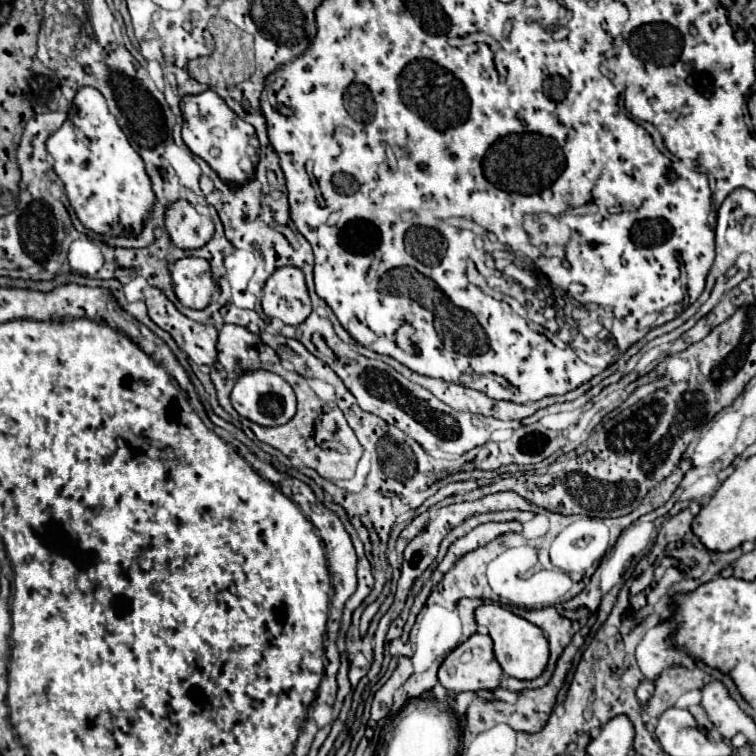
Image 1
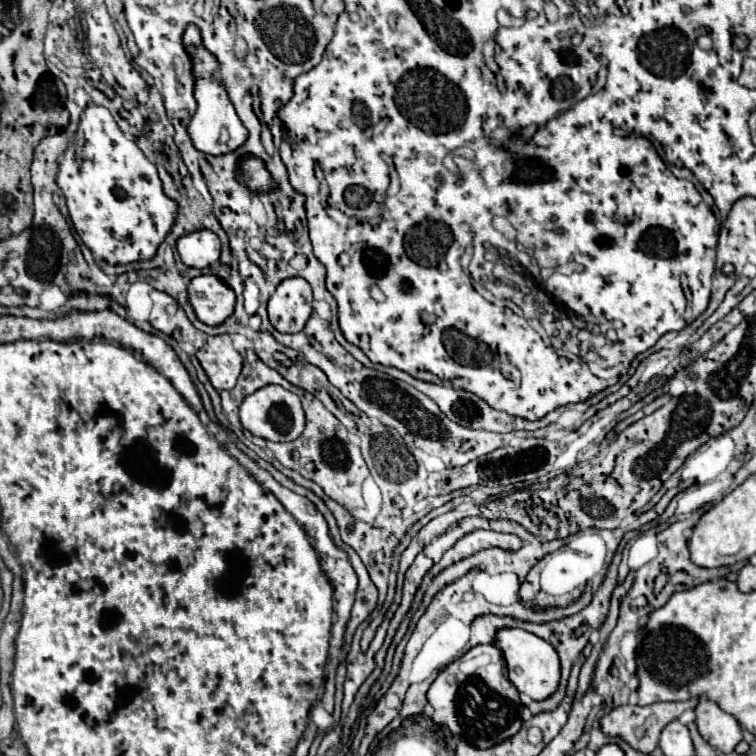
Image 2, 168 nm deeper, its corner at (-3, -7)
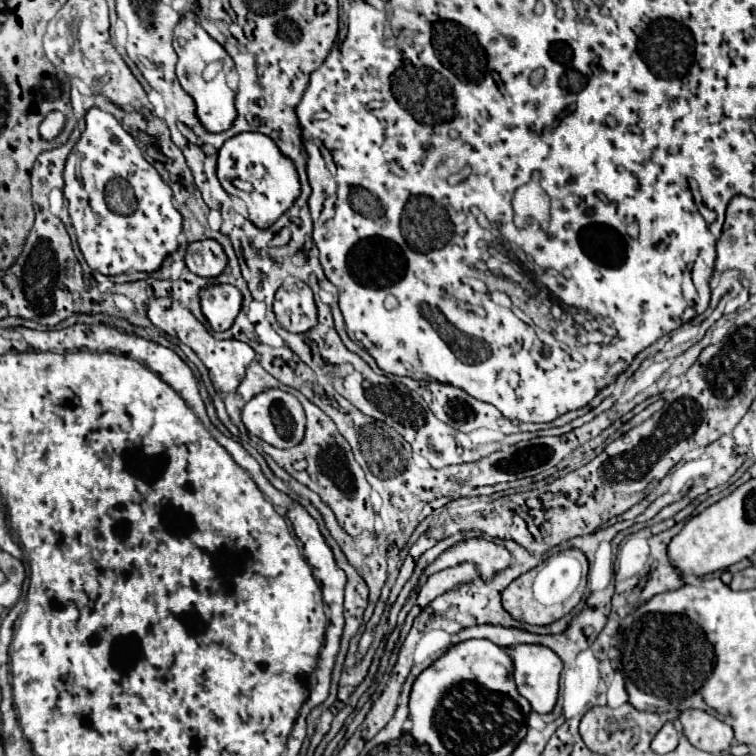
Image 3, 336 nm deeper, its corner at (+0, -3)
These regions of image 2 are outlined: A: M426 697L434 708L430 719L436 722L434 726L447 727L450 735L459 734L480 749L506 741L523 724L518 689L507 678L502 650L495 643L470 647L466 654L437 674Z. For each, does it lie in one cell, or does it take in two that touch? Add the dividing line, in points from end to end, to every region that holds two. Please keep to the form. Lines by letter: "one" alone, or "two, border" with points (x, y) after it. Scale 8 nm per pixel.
A: one

